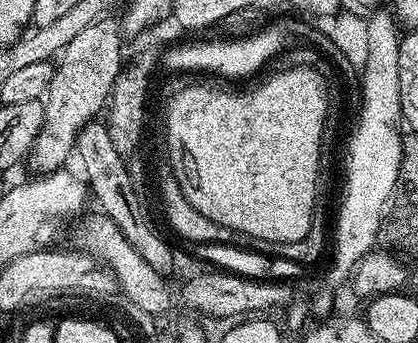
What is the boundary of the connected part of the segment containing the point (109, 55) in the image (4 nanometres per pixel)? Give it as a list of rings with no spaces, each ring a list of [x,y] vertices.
[[[108,16],[83,29],[76,38],[69,40],[67,47],[58,55],[55,75],[42,99],[43,127],[25,159],[26,165],[31,165],[36,175],[52,174],[55,170],[64,169],[68,165],[67,157],[72,157],[75,141],[83,125],[100,117],[106,97],[113,90],[124,61],[119,40],[120,23]]]

